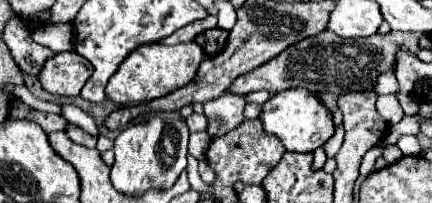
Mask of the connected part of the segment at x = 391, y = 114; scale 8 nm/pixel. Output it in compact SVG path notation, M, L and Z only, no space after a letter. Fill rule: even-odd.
M381 95L377 99L377 111L381 113L383 119L387 119L391 125L393 123L399 123L403 119L403 109L397 101L395 95Z

